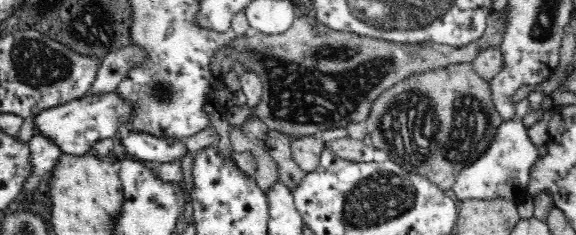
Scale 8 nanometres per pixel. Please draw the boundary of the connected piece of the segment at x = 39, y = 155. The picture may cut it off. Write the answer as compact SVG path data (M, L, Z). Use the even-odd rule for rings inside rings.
M37 130L29 144L30 151L32 152L34 172L32 172L32 176L28 178L28 182L26 182L26 186L23 188L24 194L34 192L40 182L42 182L42 176L47 172L50 173L52 168L58 164L58 159L64 156L60 146L54 144L48 137L42 135L41 132L37 132Z

